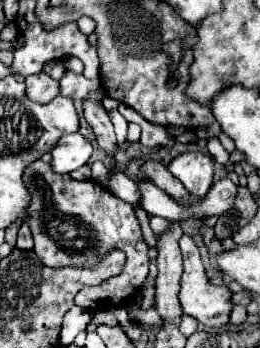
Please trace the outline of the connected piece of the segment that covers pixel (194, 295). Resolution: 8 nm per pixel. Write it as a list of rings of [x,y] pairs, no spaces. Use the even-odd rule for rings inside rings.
[[[183,234],[181,240],[179,240],[179,246],[181,246],[181,252],[183,252],[183,268],[185,268],[183,278],[181,278],[181,290],[179,290],[179,300],[181,300],[183,312],[187,316],[193,316],[195,320],[199,320],[207,328],[221,328],[223,324],[229,322],[229,314],[231,314],[231,308],[233,308],[231,290],[227,286],[213,286],[209,282],[207,270],[201,262],[201,256],[199,256],[199,248],[193,242],[191,236]]]

